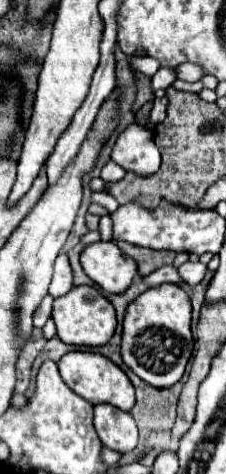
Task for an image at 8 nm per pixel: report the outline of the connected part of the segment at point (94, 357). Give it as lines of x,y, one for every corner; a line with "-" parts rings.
70,351
58,361
58,371
60,371
64,383
74,393
78,393
86,401
90,401
92,405
108,403
108,405
114,405
122,411
130,411
136,403
134,385
130,383
128,375
118,365
114,365
110,359
106,359
104,355
90,353
90,351

